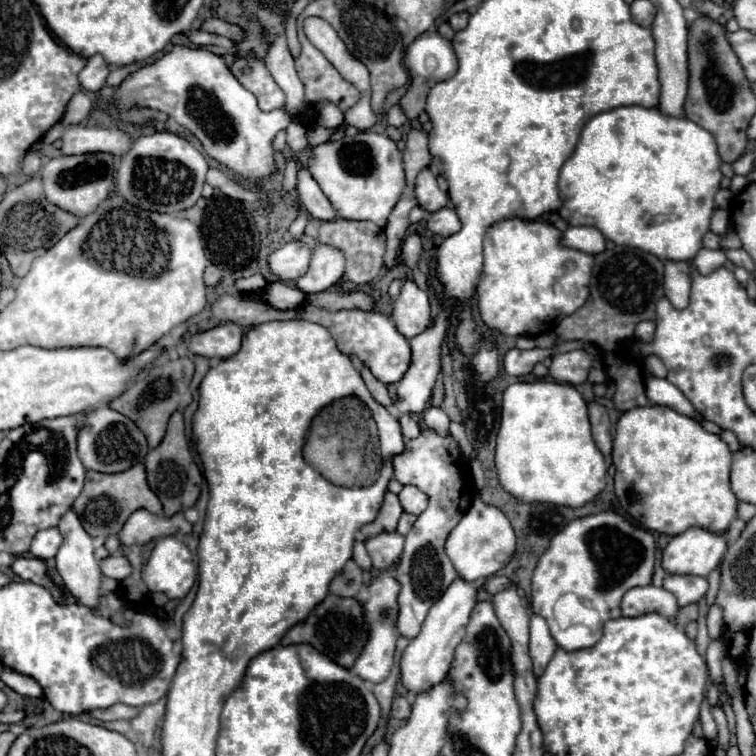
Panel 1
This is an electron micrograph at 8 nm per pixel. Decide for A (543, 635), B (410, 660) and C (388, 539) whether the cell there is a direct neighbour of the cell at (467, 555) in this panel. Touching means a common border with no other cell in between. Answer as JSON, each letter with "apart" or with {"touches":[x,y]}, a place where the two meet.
{"A":"apart","B":{"touches":[466,581]},"C":"apart"}

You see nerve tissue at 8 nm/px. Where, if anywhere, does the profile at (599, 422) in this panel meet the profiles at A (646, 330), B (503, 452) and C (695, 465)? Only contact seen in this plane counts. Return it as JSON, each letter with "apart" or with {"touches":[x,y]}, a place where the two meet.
{"A":"apart","B":{"touches":[591,432]},"C":{"touches":[613,439]}}

